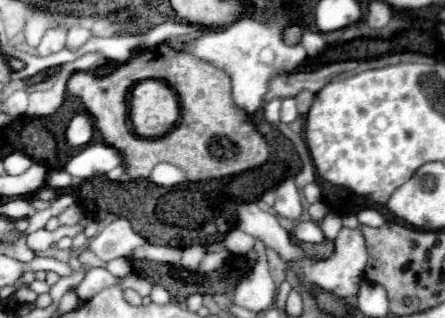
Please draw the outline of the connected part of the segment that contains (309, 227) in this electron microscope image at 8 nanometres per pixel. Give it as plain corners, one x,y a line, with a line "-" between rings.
313,221
297,223
297,227
293,231
293,237
297,237
299,241
309,241
309,243
325,243
327,241
321,227
317,223
313,223

